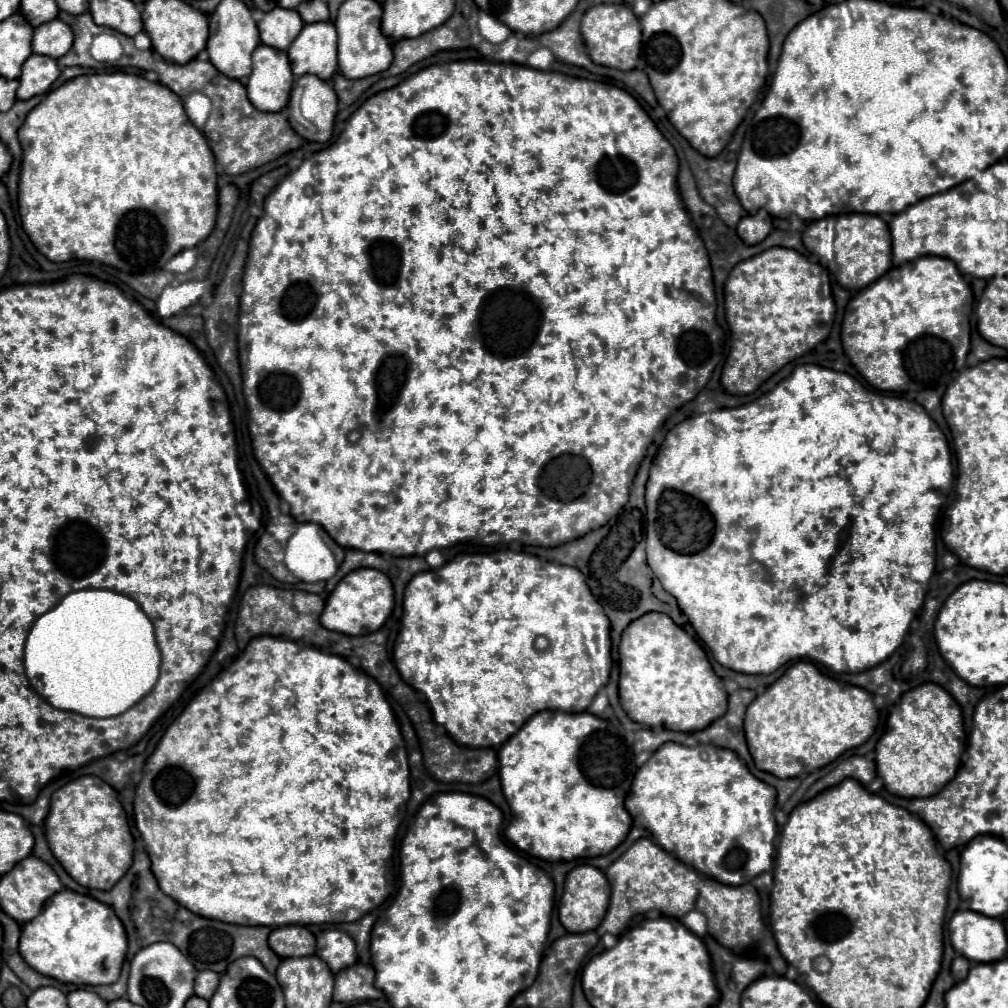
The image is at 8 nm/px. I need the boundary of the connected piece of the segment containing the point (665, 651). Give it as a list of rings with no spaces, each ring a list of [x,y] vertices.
[[[645,613],[629,623],[623,631],[623,649],[619,643],[619,697],[625,713],[647,727],[665,727],[671,731],[693,733],[709,727],[727,711],[727,693],[721,679],[711,669],[711,663],[701,645],[665,613]]]

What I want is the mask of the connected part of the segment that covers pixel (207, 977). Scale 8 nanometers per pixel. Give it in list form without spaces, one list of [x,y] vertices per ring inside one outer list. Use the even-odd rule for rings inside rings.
[[[199,971],[195,979],[195,995],[203,999],[211,999],[213,993],[217,991],[219,985],[219,975],[213,971]]]

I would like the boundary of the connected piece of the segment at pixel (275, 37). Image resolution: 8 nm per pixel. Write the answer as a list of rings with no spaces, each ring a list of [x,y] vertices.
[[[277,7],[267,11],[257,27],[265,45],[285,51],[293,43],[293,37],[303,29],[303,19],[295,9]]]

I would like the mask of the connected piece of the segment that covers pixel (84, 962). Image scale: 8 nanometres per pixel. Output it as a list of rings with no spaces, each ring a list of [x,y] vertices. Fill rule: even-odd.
[[[61,889],[33,921],[23,925],[19,953],[37,973],[61,983],[109,985],[119,979],[127,953],[127,937],[123,923],[107,903]]]

